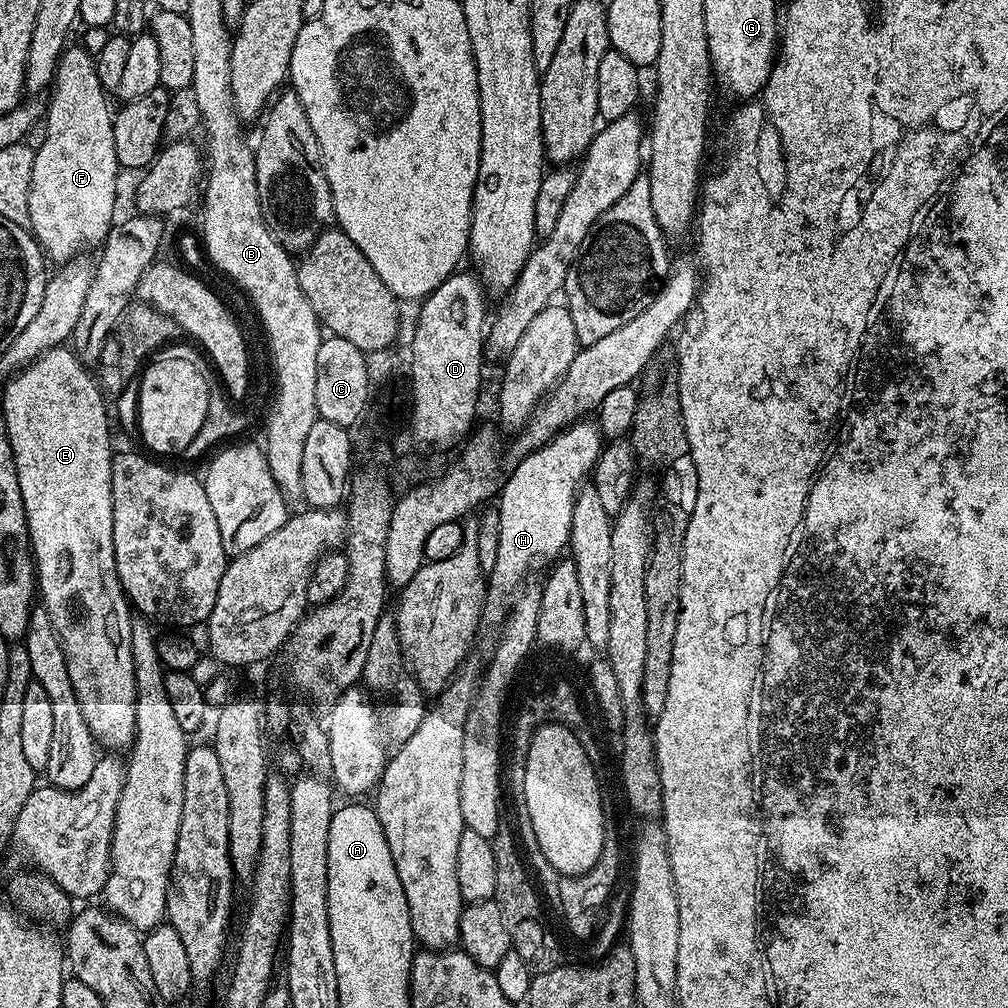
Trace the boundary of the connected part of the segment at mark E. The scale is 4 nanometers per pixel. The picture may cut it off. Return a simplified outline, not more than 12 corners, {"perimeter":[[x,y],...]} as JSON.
{"perimeter":[[71,347],[4,388],[42,606],[97,745],[136,737],[110,425]]}

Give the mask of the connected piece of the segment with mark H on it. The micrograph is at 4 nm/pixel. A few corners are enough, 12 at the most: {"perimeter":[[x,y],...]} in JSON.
{"perimeter":[[599,427],[515,461],[498,493],[482,617],[503,624],[528,572],[567,549]]}

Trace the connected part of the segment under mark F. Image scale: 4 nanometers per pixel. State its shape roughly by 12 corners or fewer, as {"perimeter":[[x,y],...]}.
{"perimeter":[[83,46],[56,63],[30,230],[63,266],[116,212],[113,109]]}

